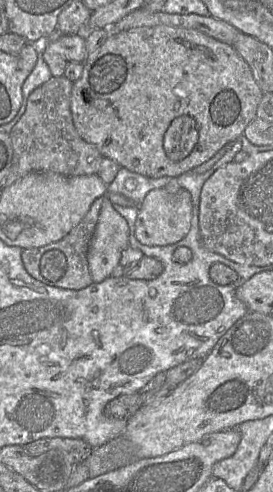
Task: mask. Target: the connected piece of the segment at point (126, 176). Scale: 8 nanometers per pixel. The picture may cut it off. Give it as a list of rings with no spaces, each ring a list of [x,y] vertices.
[[[121,167],[114,180],[108,184],[107,191],[124,195],[135,206],[139,206],[149,191],[164,188],[172,178],[151,178]]]

